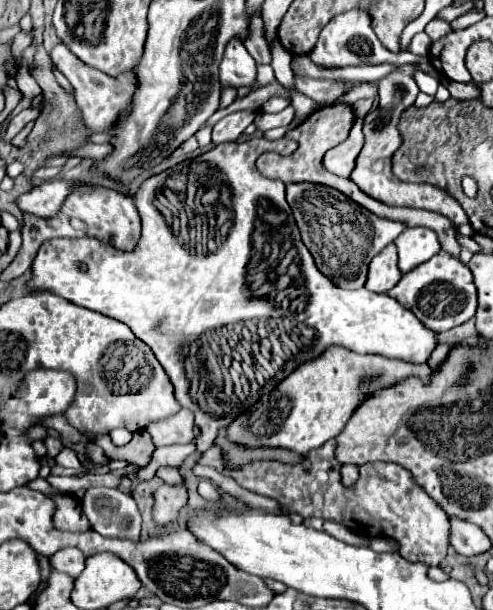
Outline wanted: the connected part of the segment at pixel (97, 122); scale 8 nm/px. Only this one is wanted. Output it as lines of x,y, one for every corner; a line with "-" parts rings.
59,43
53,53
51,53
51,59
55,63
55,67
69,79
69,83
73,85
75,89
75,101
77,101
77,107
81,109
83,113
83,121
89,129
93,129
95,133
101,133
101,131
109,131
111,125
117,121
117,115
119,111
123,111
125,107
129,107
131,103
131,97
137,89
137,77
135,77
135,71
127,71
125,75
119,75
119,77
109,77
89,65
85,65
83,61
79,61
75,55
71,55
71,51

